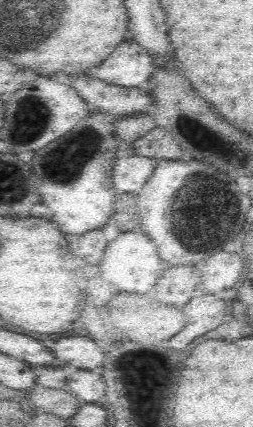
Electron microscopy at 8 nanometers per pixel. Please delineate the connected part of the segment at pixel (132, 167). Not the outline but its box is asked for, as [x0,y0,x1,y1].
[113,156,157,195]

